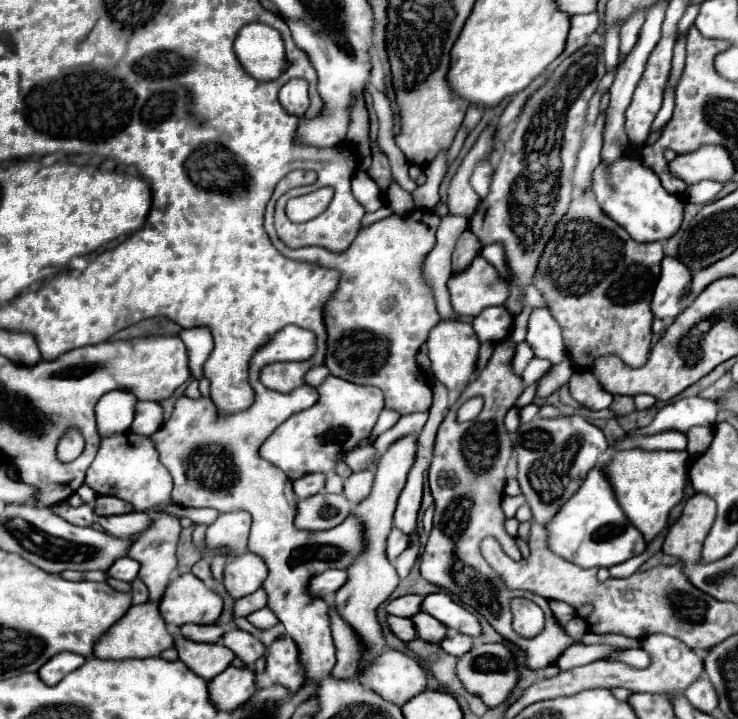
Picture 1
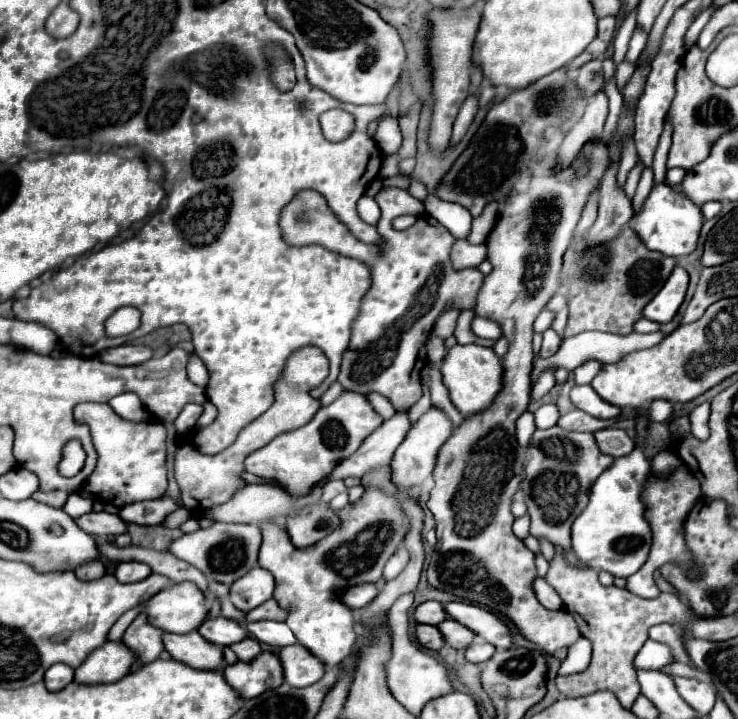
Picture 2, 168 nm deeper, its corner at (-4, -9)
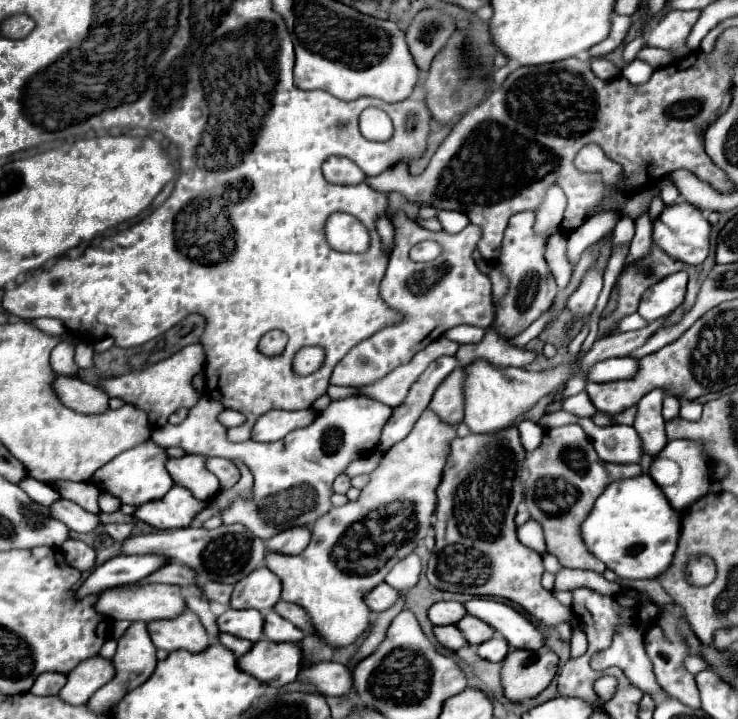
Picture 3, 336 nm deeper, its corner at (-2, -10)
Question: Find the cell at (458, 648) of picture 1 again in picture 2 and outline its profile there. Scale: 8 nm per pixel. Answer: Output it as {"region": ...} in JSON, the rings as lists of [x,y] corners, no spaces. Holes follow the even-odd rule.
{"region":[[[475,641],[465,649],[465,657],[471,663],[485,663],[495,655],[495,647],[487,641]]]}

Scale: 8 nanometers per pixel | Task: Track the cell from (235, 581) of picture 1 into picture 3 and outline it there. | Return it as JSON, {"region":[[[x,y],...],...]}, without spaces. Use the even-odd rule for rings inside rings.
{"region":[[[257,568],[253,570],[253,574],[245,576],[241,582],[235,584],[229,606],[233,610],[255,608],[259,612],[265,612],[271,610],[279,598],[281,598],[281,580],[275,574],[271,574],[271,570]]]}

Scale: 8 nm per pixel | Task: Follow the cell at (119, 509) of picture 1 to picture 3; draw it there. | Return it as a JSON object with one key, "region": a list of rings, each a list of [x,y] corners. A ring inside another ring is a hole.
{"region":[[[173,484],[171,490],[153,502],[145,502],[137,506],[135,518],[143,524],[149,524],[153,528],[163,526],[159,530],[171,530],[171,528],[185,528],[193,520],[197,512],[205,508],[203,502],[197,502],[189,490],[185,490],[179,484]],[[167,526],[167,528],[165,528]]]}

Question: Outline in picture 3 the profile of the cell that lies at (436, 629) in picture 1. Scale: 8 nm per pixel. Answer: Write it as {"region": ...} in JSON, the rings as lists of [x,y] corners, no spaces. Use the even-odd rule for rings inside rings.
{"region":[[[463,616],[455,626],[461,630],[467,644],[471,644],[471,646],[477,646],[495,636],[495,632],[489,630],[489,626],[485,626],[485,622],[481,622],[479,618],[473,618],[473,616]]]}

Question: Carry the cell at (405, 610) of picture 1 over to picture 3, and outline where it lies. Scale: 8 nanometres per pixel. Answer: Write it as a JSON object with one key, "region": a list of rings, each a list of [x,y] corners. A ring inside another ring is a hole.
{"region":[[[435,602],[429,608],[429,620],[435,626],[441,624],[455,624],[457,620],[461,620],[465,616],[465,608],[461,602]]]}

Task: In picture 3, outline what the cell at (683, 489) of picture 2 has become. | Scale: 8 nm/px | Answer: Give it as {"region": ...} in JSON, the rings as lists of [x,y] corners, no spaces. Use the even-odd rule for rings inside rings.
{"region":[[[691,556],[685,566],[685,578],[691,586],[707,586],[715,578],[715,562],[709,556]]]}

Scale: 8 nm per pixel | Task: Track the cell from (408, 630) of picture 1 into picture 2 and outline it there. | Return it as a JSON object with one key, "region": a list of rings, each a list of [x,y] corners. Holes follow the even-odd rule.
{"region":[[[417,625],[417,631],[415,631],[419,643],[427,649],[433,649],[433,651],[439,651],[445,641],[443,641],[443,635],[439,635],[439,629],[433,627],[433,625]]]}

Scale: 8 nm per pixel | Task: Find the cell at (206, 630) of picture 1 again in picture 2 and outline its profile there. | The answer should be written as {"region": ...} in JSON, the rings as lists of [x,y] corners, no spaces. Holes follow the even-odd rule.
{"region":[[[215,617],[215,619],[205,621],[205,623],[199,627],[199,633],[201,633],[207,641],[211,641],[211,643],[215,643],[215,645],[221,645],[221,647],[233,645],[233,643],[243,641],[245,637],[249,637],[247,629],[245,629],[241,623],[237,623],[237,621],[233,621],[233,619],[225,619],[225,617]]]}

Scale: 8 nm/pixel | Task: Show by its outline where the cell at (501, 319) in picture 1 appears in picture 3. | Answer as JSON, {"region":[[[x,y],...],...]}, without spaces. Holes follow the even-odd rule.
{"region":[[[461,324],[461,326],[455,326],[451,330],[445,332],[445,336],[457,344],[471,344],[471,342],[481,342],[483,336],[485,336],[485,330],[483,328],[477,328],[477,326],[469,326],[469,324]]]}

